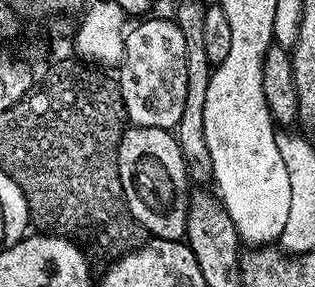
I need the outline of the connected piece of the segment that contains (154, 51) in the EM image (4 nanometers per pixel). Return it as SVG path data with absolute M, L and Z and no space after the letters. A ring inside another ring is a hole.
M152 16L138 19L134 23L137 25L126 31L125 53L115 79L121 88L130 125L173 130L179 118L183 118L183 106L187 102L187 42L176 19L160 20Z

